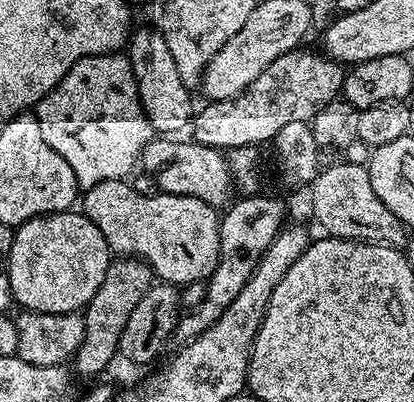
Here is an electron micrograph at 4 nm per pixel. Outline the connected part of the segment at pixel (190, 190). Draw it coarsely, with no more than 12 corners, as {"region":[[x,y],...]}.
{"region":[[151,139],[141,168],[163,193],[215,207],[235,183],[223,150]]}

